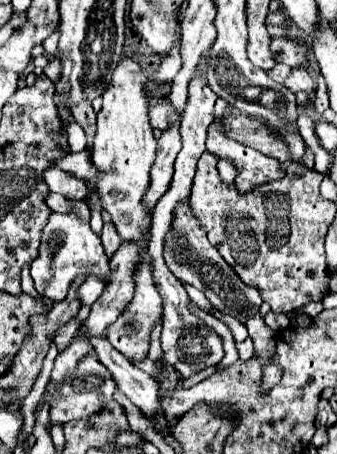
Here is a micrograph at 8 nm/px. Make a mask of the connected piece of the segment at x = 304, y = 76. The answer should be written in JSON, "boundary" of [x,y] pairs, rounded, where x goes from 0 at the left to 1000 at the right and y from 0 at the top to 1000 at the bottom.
{"boundary":[[[864,152],[864,165],[846,174],[846,183],[840,183],[858,200],[869,200],[869,205],[887,205],[887,200],[899,200],[899,205],[911,205],[911,214],[917,214],[917,227],[929,227],[935,222],[935,174],[929,170],[917,170],[917,161],[911,161],[911,152]]]}

